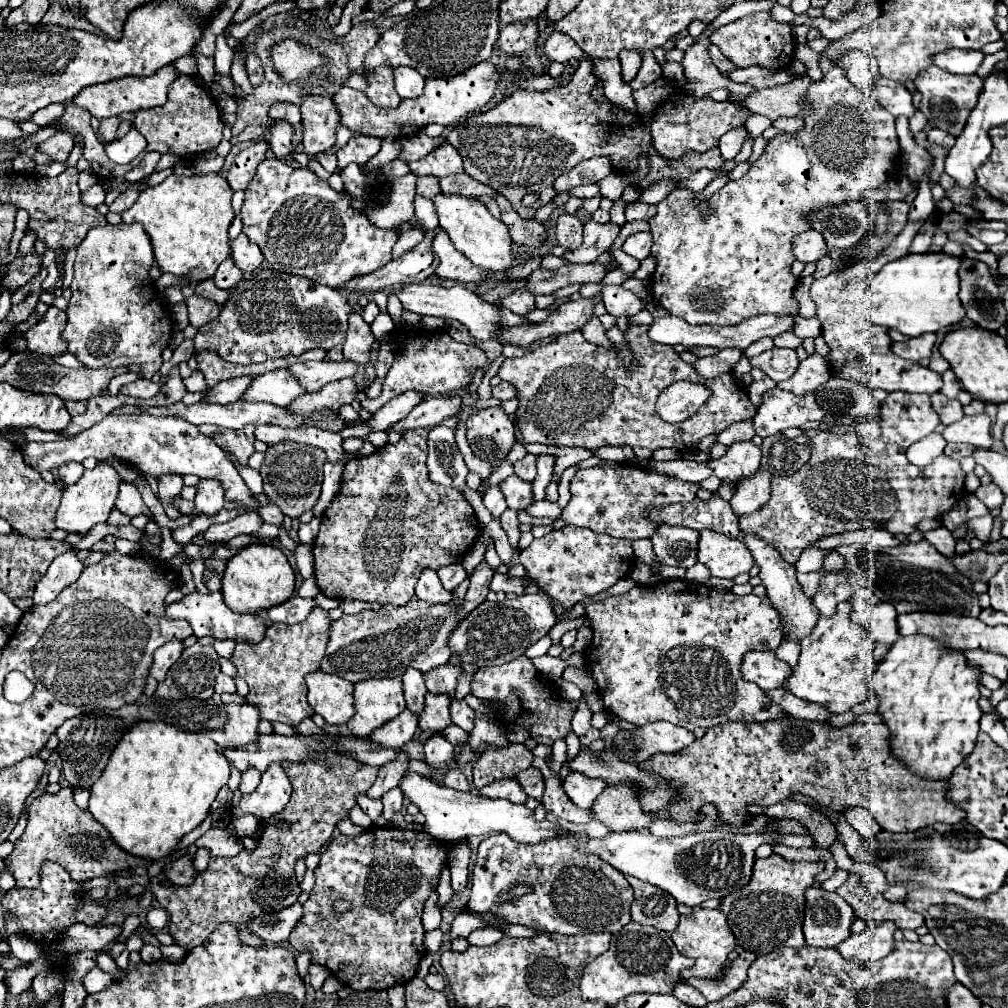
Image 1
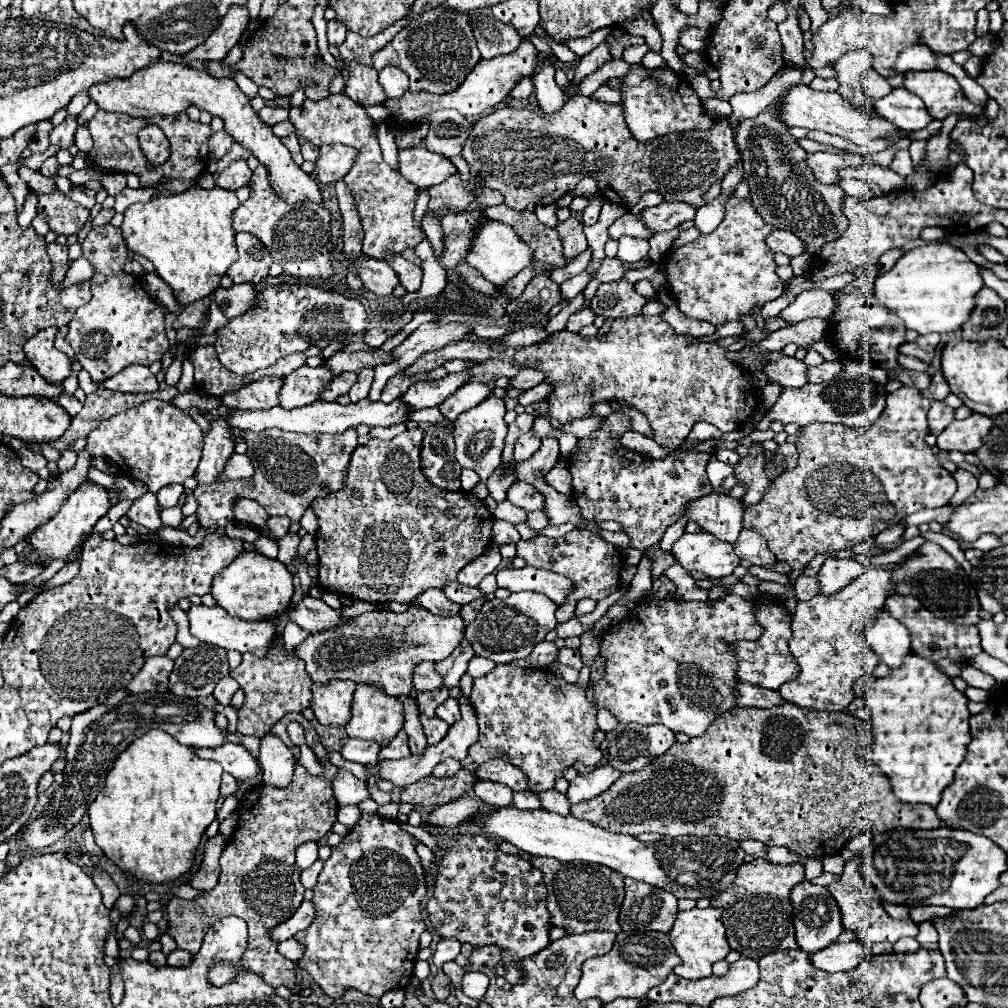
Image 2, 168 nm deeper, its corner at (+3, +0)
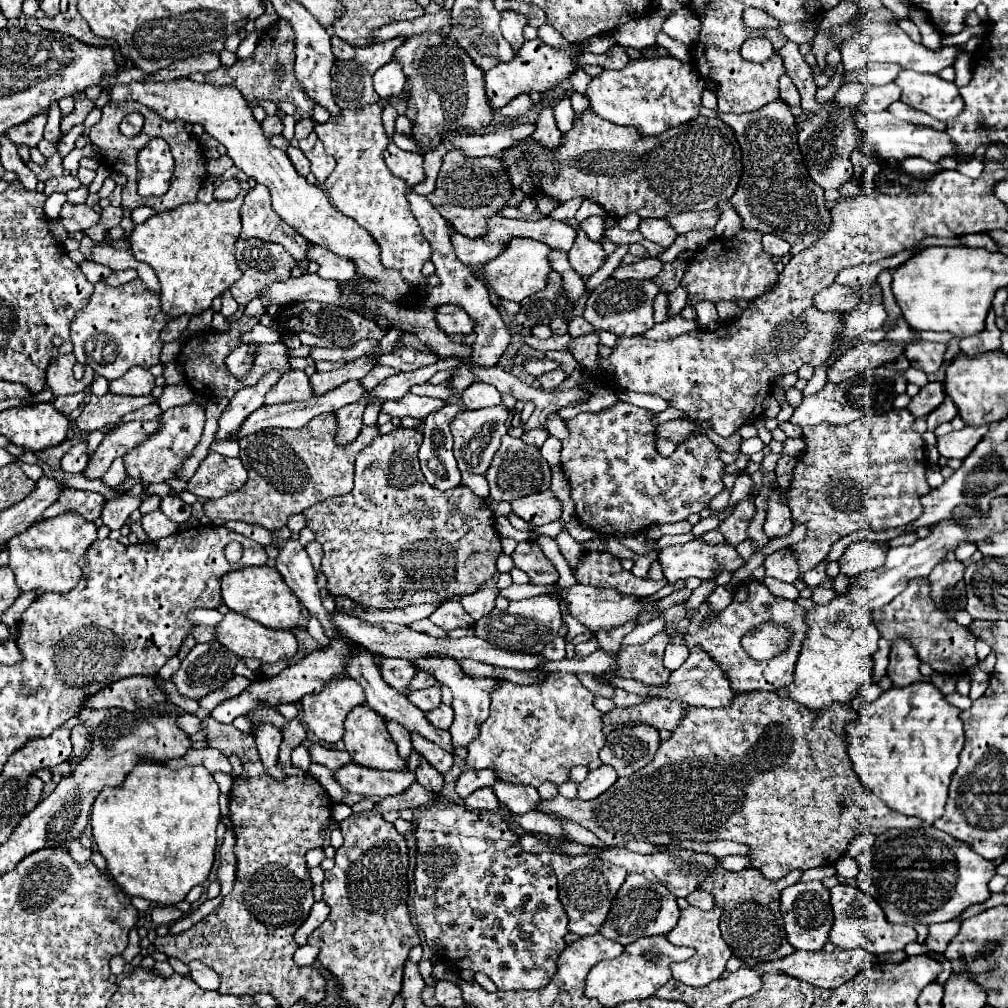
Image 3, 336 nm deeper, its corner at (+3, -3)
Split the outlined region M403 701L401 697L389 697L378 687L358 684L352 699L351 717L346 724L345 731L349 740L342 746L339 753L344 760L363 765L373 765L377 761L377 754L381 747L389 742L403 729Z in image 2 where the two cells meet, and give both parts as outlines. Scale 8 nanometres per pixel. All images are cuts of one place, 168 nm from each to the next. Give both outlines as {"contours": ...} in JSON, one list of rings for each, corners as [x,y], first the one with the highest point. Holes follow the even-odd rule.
{"contours":[[[[358,684],[352,699],[351,717],[346,724],[345,731],[349,739],[373,741],[381,747],[389,742],[403,729],[403,701],[401,697],[389,697],[378,687]]],[[[349,739],[339,753],[344,760],[363,765],[373,765],[377,761],[377,754],[381,746],[373,741]]]]}

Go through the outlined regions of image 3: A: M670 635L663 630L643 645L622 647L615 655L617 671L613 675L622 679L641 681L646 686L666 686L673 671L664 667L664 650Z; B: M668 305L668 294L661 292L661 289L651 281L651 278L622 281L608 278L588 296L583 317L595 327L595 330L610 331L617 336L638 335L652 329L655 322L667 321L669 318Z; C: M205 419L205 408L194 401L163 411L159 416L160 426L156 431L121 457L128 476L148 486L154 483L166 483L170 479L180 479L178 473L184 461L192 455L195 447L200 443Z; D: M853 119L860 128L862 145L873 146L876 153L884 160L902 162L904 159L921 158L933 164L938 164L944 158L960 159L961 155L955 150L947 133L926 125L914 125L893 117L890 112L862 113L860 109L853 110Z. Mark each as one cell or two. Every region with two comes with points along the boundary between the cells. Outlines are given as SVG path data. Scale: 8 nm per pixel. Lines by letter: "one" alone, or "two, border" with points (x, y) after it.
A: one
B: two, border (660, 292), (655, 295), (652, 302), (653, 318), (655, 321)
C: one
D: one

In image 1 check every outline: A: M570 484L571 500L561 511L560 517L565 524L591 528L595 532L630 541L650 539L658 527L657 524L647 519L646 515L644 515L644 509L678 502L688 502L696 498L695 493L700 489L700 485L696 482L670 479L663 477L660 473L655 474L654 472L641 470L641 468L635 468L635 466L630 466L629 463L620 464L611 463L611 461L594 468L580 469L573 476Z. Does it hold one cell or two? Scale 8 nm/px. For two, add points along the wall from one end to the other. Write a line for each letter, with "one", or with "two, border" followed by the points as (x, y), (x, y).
A: one

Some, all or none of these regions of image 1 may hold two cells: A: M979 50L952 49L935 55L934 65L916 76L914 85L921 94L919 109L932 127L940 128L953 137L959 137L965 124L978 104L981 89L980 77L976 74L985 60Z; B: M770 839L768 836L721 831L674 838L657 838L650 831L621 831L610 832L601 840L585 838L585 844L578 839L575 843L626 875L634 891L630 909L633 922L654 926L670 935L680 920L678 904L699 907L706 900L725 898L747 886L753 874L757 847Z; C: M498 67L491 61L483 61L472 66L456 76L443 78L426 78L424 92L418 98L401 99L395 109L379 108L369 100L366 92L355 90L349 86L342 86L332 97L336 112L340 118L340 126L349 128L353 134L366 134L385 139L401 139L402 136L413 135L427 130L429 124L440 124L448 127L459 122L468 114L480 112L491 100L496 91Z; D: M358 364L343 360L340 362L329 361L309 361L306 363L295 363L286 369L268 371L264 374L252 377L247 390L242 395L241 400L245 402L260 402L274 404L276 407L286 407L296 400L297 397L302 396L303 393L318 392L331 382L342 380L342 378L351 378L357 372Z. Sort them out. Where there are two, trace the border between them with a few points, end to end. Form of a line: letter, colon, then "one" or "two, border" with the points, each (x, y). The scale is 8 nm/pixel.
A: two, border (933, 66), (945, 68), (955, 73), (975, 73)
B: two, border (626, 875), (633, 875), (638, 879), (652, 883), (666, 891), (678, 903)
C: one
D: two, border (286, 368), (296, 380), (304, 392)

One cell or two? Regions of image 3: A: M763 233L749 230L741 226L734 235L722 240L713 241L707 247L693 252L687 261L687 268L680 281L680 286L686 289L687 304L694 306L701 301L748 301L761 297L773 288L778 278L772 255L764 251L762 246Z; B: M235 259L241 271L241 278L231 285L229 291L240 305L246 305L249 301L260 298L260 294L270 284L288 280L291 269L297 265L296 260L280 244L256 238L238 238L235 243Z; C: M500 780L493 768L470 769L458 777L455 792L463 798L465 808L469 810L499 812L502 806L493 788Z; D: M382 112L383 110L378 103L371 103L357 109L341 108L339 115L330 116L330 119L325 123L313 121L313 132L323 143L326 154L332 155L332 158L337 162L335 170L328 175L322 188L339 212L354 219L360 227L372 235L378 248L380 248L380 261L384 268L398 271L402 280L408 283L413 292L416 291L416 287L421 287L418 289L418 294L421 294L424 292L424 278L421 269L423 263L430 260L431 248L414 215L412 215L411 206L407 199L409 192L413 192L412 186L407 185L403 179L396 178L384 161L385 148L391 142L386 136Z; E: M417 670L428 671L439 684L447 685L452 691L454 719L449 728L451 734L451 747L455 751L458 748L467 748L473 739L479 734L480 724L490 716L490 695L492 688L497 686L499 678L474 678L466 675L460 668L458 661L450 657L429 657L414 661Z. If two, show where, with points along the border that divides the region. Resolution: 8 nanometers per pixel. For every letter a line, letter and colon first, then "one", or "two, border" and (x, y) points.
A: one
B: one
C: two, border (492, 788), (490, 786), (481, 786), (463, 798)
D: one
E: one

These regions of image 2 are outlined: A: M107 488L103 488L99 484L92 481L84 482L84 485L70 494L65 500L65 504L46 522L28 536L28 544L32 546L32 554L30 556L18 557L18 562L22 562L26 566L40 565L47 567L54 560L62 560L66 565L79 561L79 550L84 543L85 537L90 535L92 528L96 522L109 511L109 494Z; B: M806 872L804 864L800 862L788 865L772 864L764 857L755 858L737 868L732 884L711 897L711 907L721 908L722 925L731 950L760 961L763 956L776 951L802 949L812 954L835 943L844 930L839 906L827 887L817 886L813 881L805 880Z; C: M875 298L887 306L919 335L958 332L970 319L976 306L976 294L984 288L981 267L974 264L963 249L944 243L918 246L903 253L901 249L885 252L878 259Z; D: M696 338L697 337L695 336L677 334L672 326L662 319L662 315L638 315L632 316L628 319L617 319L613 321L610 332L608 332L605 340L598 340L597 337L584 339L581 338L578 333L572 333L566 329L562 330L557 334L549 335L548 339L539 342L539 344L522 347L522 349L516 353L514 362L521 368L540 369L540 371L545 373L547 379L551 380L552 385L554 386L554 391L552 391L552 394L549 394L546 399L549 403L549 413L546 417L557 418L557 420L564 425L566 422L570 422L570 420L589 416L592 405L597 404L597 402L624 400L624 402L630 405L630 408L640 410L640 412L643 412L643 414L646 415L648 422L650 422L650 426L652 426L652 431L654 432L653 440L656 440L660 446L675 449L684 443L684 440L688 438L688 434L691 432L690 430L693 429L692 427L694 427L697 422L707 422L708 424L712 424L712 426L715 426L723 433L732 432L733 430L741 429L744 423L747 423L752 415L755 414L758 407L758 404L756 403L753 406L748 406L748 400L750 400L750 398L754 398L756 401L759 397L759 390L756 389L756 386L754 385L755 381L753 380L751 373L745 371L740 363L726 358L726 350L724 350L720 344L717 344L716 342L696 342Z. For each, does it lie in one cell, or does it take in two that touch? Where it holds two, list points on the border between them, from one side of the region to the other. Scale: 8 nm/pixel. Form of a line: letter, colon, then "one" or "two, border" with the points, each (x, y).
A: one
B: two, border (804, 880), (800, 881), (789, 893), (794, 937), (799, 948)
C: two, border (902, 252), (889, 269), (878, 275)
D: one

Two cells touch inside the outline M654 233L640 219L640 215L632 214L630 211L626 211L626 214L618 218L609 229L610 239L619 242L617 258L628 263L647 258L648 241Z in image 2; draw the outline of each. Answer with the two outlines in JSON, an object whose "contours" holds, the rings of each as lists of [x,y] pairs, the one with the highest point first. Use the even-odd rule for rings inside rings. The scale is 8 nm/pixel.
{"contours":[[[[626,211],[626,214],[618,218],[609,229],[610,239],[617,241],[627,236],[649,241],[654,233],[655,232],[652,232],[649,226],[644,224],[642,219],[640,219],[640,215],[632,214],[630,211]]],[[[627,236],[618,239],[617,242],[619,242],[617,258],[623,262],[635,263],[648,256],[649,243],[647,240]]]]}

